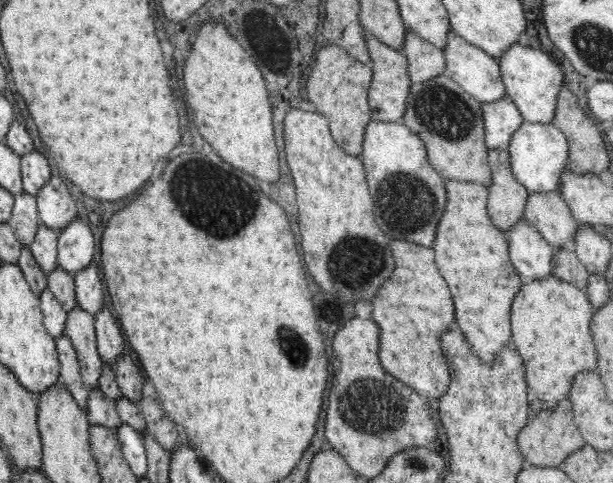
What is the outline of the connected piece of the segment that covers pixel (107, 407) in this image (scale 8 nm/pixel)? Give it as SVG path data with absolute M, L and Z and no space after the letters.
M101 389L88 391L86 415L91 425L105 426L117 432L123 424L116 409L116 402L111 401Z

